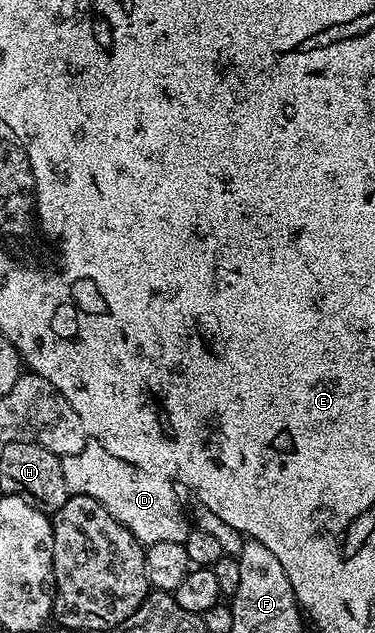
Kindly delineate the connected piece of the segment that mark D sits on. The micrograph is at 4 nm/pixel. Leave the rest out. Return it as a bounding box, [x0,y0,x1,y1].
[60,441,192,547]

